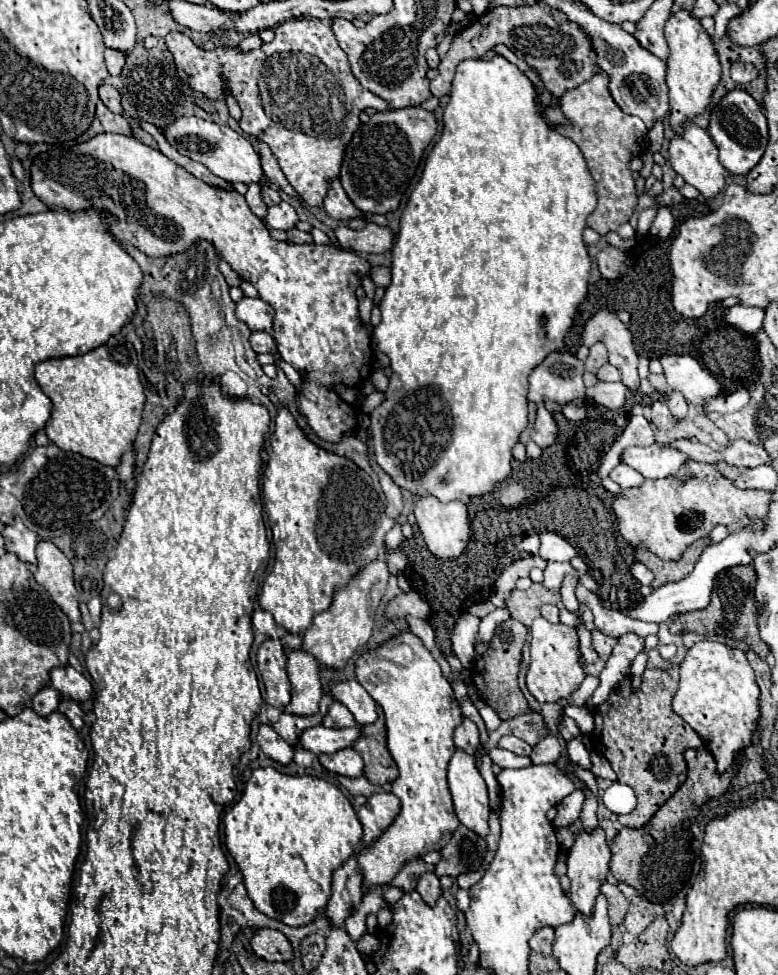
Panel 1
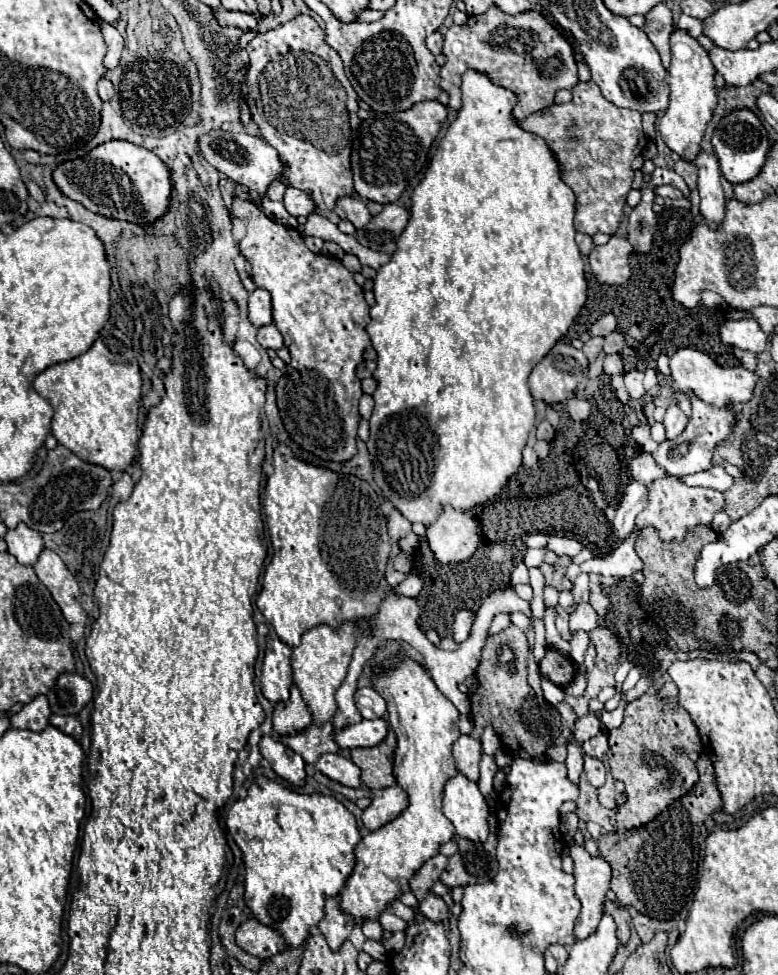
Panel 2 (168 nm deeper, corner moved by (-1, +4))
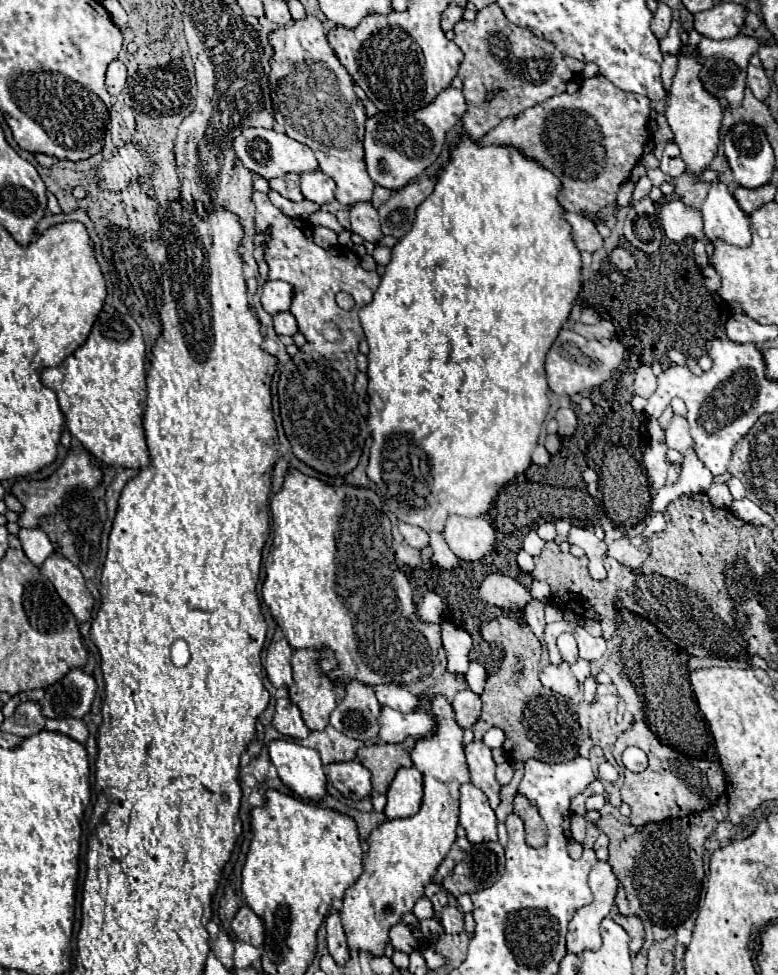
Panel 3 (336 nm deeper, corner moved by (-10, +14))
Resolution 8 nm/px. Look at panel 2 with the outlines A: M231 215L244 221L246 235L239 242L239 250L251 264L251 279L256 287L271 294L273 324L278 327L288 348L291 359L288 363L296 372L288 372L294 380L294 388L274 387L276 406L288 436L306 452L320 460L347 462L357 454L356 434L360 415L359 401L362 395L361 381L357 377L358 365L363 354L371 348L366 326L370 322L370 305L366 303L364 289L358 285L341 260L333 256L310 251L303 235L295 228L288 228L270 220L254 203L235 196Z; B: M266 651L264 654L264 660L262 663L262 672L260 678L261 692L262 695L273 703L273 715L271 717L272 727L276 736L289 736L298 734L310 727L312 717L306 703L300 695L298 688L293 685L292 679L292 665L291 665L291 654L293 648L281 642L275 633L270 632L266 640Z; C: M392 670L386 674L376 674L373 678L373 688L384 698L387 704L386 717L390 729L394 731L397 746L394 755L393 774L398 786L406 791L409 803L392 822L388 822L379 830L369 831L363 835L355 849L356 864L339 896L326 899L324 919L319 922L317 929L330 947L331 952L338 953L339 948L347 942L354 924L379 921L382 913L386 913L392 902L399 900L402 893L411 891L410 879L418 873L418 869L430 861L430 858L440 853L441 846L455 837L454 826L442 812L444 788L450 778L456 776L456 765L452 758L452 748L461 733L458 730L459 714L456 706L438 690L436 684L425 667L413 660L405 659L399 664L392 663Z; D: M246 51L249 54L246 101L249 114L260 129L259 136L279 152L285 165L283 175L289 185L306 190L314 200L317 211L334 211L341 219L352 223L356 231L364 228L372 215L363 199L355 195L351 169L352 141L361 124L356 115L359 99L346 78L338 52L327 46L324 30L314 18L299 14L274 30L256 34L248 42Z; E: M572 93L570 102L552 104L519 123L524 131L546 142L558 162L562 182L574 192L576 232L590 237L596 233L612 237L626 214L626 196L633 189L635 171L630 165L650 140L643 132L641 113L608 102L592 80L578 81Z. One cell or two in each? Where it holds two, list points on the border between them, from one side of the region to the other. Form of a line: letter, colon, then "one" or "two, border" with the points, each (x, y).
A: one
B: two, border (293, 685), (289, 689), (288, 697), (273, 703)
C: two, border (339, 896), (339, 908), (347, 913), (355, 923)
D: two, border (354, 195), (343, 195), (335, 203), (334, 210)
E: one

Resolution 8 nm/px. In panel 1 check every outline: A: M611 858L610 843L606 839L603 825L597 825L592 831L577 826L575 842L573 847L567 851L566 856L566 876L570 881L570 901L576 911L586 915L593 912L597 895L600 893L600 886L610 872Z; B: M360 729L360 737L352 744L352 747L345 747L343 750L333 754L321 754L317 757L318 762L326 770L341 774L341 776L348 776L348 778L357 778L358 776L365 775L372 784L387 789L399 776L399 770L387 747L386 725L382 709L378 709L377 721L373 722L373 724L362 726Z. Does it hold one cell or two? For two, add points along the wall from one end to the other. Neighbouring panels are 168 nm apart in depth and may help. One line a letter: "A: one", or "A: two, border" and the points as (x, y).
A: one
B: two, border (352, 747), (362, 759), (362, 771), (364, 774)

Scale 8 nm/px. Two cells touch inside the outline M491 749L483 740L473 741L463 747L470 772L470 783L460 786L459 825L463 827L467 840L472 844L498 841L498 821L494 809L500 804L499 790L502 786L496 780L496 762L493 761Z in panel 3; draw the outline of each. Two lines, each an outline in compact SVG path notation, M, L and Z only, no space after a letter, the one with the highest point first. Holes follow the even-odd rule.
M483 740L473 741L463 747L470 772L470 783L483 790L491 808L497 809L500 804L499 790L502 786L496 780L496 762L493 761L491 749Z
M473 783L460 786L459 825L465 830L469 843L498 841L497 823L487 794Z

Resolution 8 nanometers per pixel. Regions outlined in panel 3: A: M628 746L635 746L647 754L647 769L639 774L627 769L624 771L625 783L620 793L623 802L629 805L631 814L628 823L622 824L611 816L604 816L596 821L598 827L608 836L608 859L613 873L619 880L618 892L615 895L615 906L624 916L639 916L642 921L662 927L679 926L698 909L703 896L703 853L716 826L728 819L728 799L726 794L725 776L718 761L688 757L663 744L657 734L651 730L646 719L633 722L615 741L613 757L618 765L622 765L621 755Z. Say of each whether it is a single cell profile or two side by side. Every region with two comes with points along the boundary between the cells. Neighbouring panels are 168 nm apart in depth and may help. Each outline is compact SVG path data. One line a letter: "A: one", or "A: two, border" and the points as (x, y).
A: two, border (725, 791), (705, 809), (694, 809), (676, 818), (649, 821), (642, 826), (628, 823)

